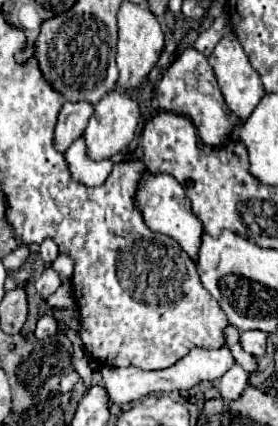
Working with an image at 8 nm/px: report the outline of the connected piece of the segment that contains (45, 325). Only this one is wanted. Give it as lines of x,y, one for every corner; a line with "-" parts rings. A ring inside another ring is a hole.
43,315
39,321
37,321
37,329
35,329
35,337
37,339
45,339
45,337
51,337
57,333
57,321
55,317
51,315

